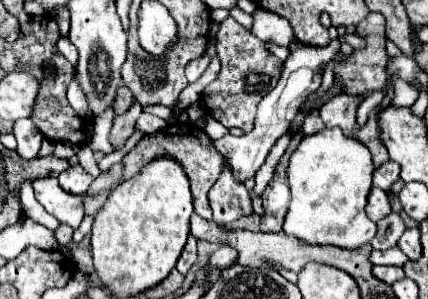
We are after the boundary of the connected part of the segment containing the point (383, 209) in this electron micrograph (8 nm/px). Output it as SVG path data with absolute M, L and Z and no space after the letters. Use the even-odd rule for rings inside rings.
M376 186L370 190L366 214L368 214L374 222L378 222L380 218L384 218L384 216L390 214L390 200L388 200L388 194L386 194L384 190L378 190Z

